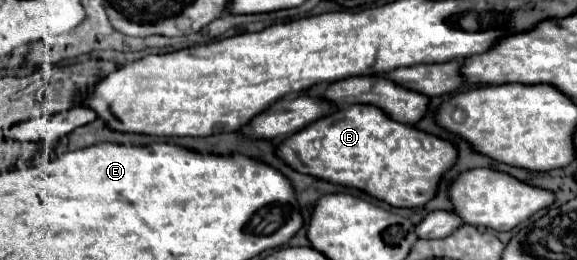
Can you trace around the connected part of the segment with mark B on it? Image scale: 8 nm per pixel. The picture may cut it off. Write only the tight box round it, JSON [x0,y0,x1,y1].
[277,105,457,207]

